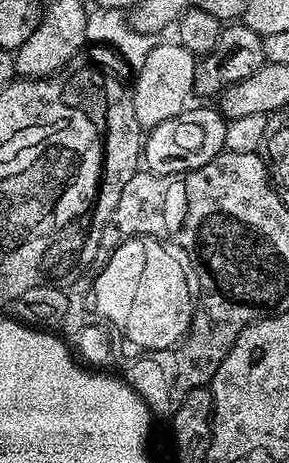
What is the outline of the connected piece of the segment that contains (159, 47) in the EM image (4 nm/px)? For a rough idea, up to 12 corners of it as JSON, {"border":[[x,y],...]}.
{"border":[[157,42],[132,83],[135,116],[152,128],[194,101],[198,59]]}

